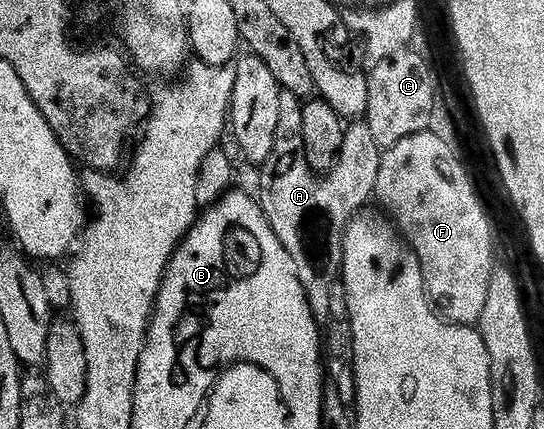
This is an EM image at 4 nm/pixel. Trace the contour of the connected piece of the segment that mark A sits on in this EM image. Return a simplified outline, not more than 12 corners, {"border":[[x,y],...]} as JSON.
{"border":[[280,95],[260,204],[319,322],[331,320],[346,228],[383,150],[365,123],[338,162],[306,162],[302,105]]}

